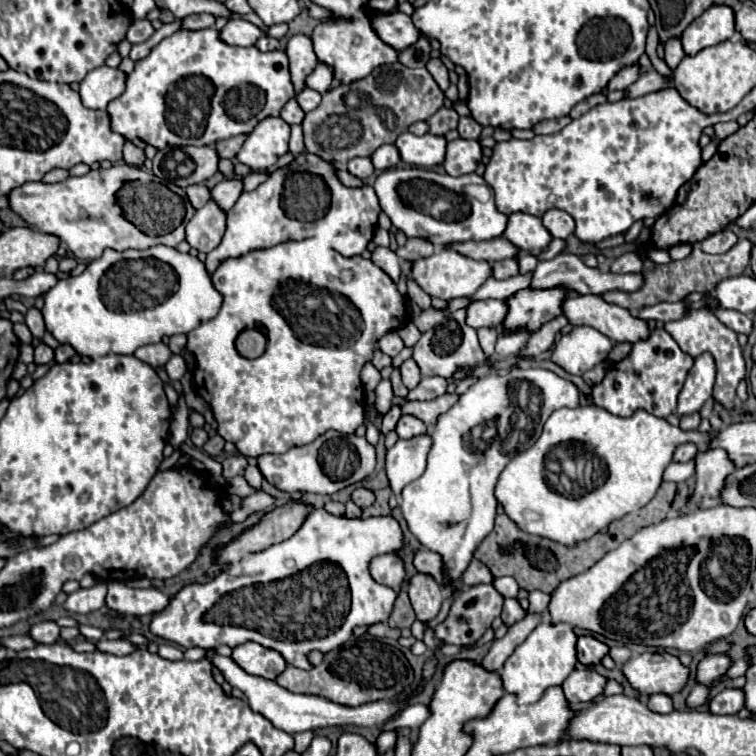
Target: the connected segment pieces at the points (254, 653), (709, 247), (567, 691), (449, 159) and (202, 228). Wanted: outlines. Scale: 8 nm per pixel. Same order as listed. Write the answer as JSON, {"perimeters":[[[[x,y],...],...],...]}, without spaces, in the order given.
{"perimeters":[[[[245,642],[233,648],[233,660],[249,674],[275,680],[285,670],[285,660],[279,652],[263,648],[257,642]]],[[[727,228],[727,230],[721,230],[717,234],[711,234],[707,236],[703,242],[701,242],[701,250],[707,252],[707,254],[723,254],[727,252],[731,246],[735,246],[737,242],[737,236]]],[[[585,668],[585,670],[573,670],[567,676],[567,680],[561,684],[561,688],[567,702],[579,704],[597,698],[603,692],[605,682],[607,680],[601,674],[597,674],[593,668]]],[[[457,138],[453,142],[447,142],[443,168],[449,176],[463,176],[475,172],[481,156],[481,144],[477,140]]],[[[207,202],[203,208],[195,212],[195,216],[187,224],[187,242],[191,248],[199,252],[211,252],[219,246],[225,230],[225,212],[215,206],[215,202]]]]}

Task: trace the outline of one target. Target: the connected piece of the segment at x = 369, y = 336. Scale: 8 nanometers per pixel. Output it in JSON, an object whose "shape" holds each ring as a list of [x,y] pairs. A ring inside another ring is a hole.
{"shape":[[[307,238],[307,240],[301,240],[301,242],[283,242],[283,244],[277,244],[275,248],[253,250],[253,252],[247,252],[247,254],[237,256],[237,258],[227,258],[225,262],[219,264],[219,268],[211,274],[211,278],[213,278],[213,286],[223,294],[223,306],[221,306],[221,310],[215,318],[203,322],[201,326],[197,326],[195,330],[191,330],[187,334],[187,350],[195,356],[195,362],[197,362],[195,390],[197,390],[199,396],[205,398],[205,402],[209,402],[209,406],[215,414],[215,420],[219,424],[219,434],[225,440],[233,442],[243,456],[257,458],[261,454],[283,454],[289,448],[305,446],[305,444],[313,442],[315,438],[319,438],[321,434],[325,434],[331,428],[339,430],[339,432],[345,432],[345,434],[355,432],[365,422],[365,390],[363,390],[363,384],[359,380],[359,372],[361,372],[363,364],[367,360],[371,360],[373,346],[377,344],[377,340],[383,334],[387,334],[391,330],[397,330],[407,320],[405,300],[399,294],[397,286],[391,282],[391,278],[379,266],[375,266],[371,260],[365,260],[361,256],[343,258],[339,252],[331,250],[323,242],[317,242],[315,238]],[[253,324],[263,324],[265,326],[269,342],[267,342],[267,350],[261,358],[247,360],[247,358],[241,358],[237,354],[235,338],[239,336],[241,330],[245,330]]]}

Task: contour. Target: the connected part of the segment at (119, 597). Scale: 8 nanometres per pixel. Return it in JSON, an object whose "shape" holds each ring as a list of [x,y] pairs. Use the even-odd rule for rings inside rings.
{"shape":[[[119,580],[107,582],[107,606],[121,614],[151,616],[165,610],[169,596],[157,588],[129,588]]]}

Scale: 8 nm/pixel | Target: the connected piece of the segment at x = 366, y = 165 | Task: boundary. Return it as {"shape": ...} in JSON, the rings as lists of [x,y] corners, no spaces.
{"shape":[[[353,158],[349,164],[347,164],[347,170],[349,174],[361,178],[361,180],[367,180],[375,174],[375,168],[371,166],[371,160],[369,158]]]}

